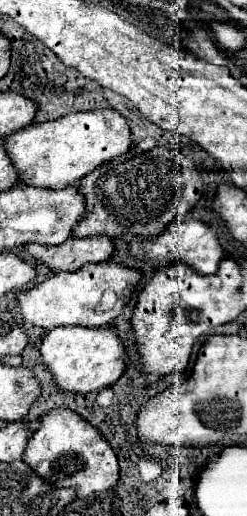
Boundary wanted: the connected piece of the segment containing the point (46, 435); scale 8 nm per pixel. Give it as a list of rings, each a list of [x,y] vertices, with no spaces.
[[[52,409],[40,417],[40,427],[30,437],[26,451],[22,455],[22,461],[44,481],[48,481],[54,487],[72,487],[76,491],[78,499],[102,493],[112,489],[118,483],[118,459],[108,445],[108,441],[94,429],[88,421],[84,421],[80,415],[76,415],[70,409]]]

